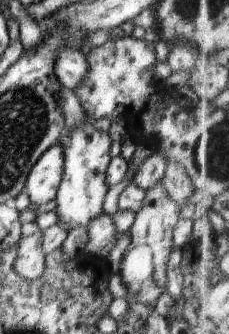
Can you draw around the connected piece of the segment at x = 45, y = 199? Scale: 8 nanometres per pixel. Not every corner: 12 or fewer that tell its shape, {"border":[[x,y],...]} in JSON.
{"border":[[49,147],[25,190],[38,207],[54,200],[64,173],[64,147]]}

